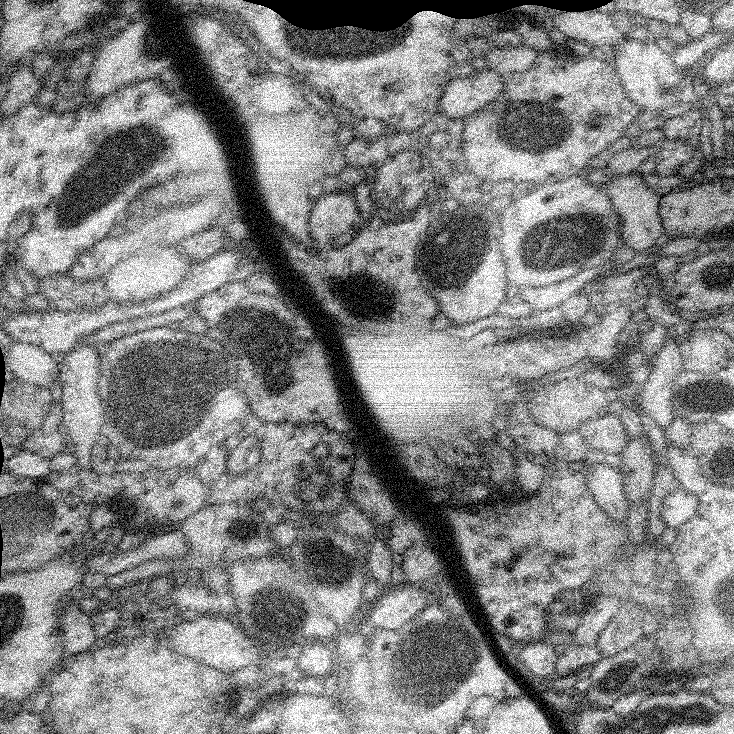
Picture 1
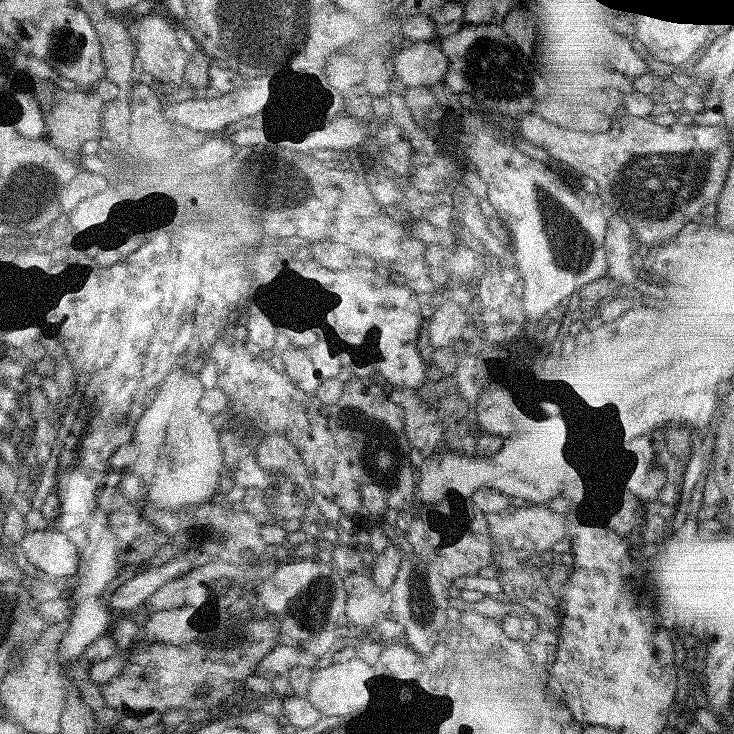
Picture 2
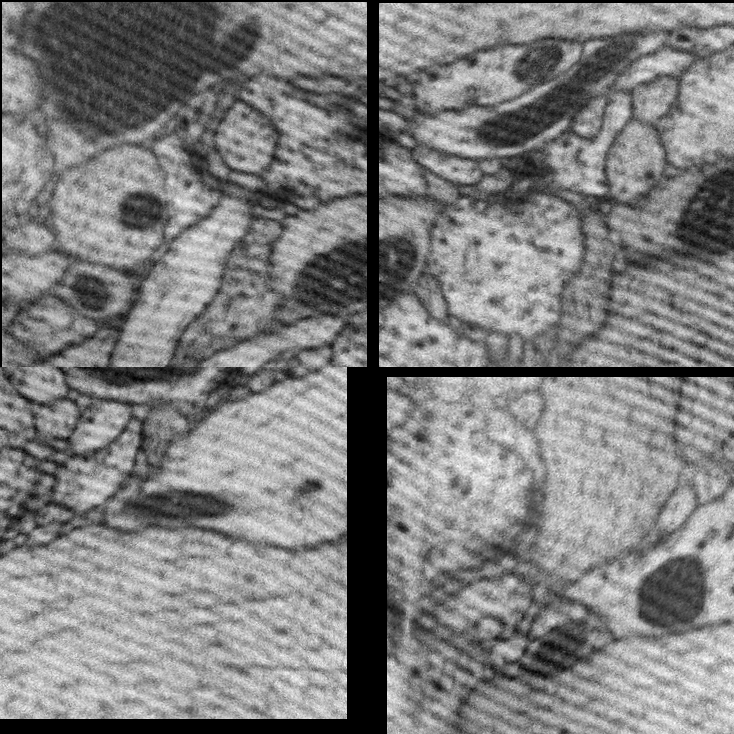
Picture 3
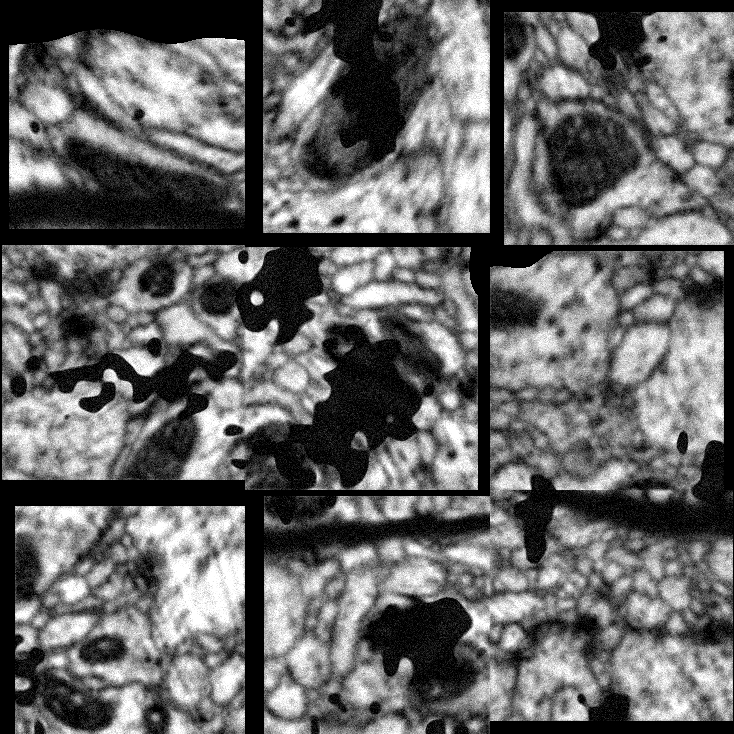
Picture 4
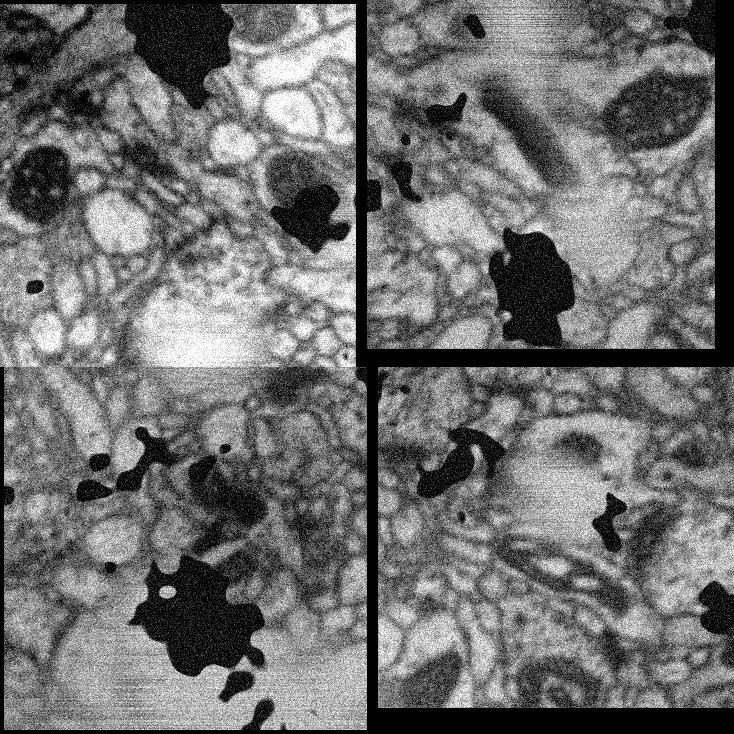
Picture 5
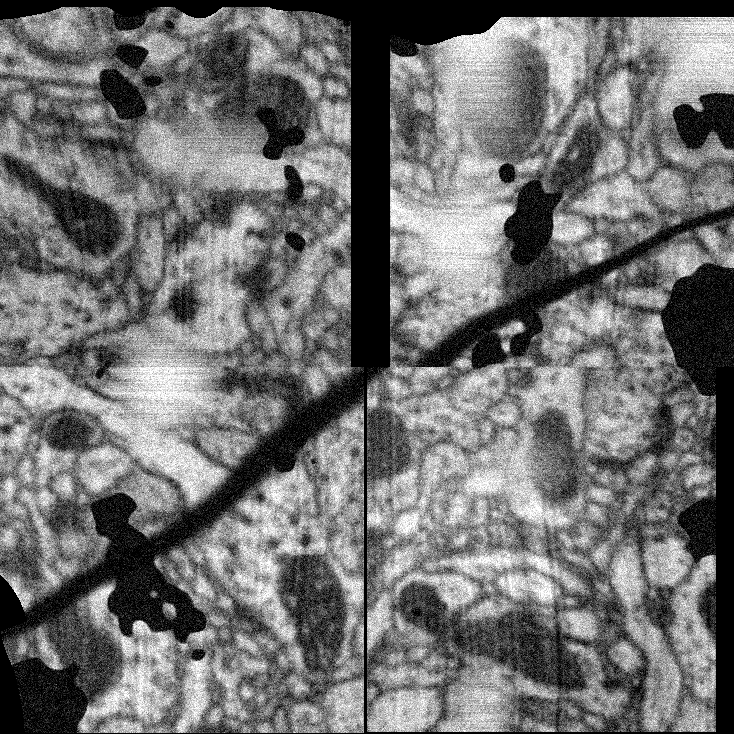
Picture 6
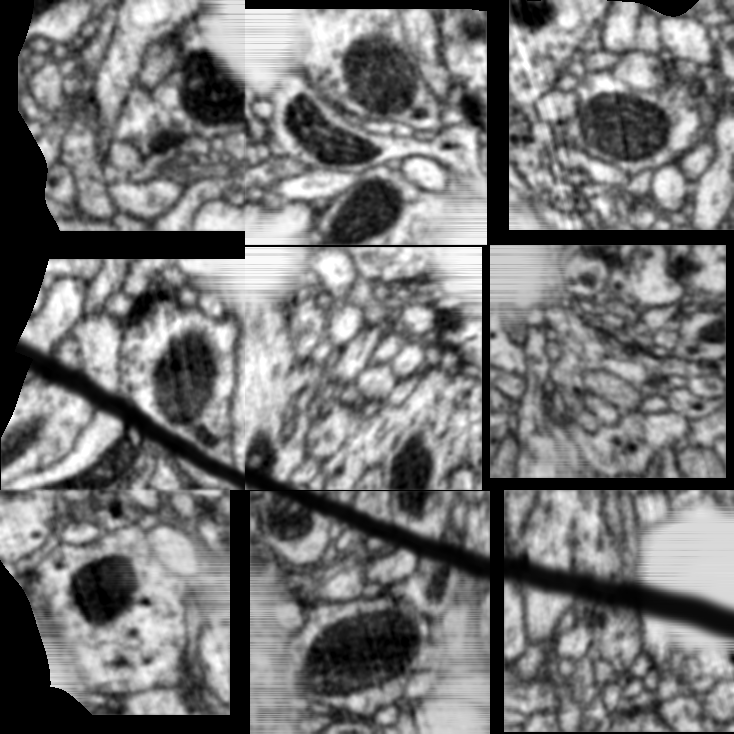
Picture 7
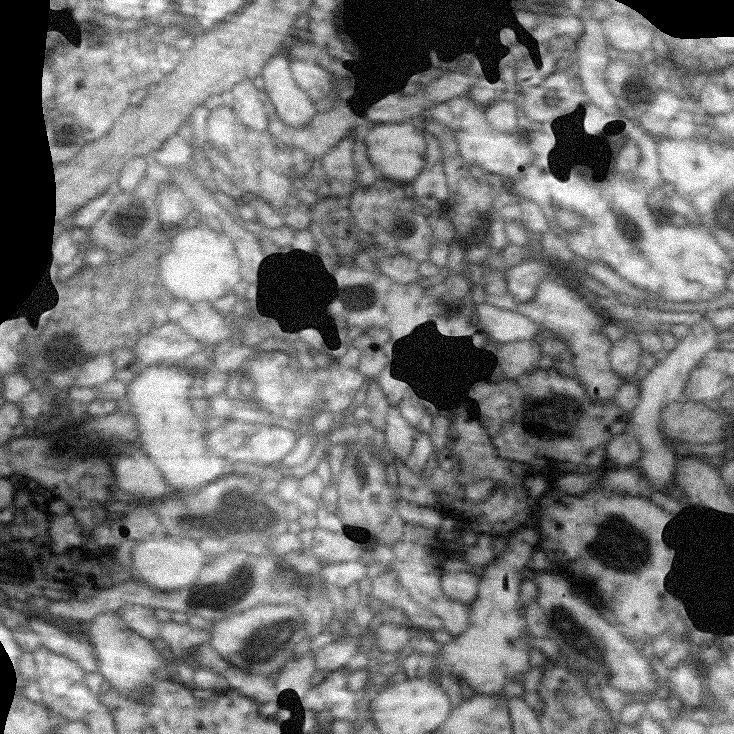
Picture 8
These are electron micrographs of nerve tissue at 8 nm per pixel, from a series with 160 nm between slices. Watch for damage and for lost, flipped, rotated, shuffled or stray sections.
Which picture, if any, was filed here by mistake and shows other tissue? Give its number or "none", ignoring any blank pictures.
3

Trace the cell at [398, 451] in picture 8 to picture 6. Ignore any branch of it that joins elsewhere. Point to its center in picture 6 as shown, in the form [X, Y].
[422, 381]

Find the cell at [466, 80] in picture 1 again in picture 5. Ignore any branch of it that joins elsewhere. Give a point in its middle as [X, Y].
[399, 40]

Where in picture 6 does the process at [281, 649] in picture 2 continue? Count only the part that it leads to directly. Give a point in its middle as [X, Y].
[386, 679]

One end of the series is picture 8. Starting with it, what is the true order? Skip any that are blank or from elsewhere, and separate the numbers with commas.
8, 5, 2, 6, 7, 1, 4

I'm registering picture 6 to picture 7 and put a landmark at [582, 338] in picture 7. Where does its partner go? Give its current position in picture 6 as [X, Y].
[274, 398]

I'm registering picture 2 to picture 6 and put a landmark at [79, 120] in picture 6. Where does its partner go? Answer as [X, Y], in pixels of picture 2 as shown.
[655, 109]

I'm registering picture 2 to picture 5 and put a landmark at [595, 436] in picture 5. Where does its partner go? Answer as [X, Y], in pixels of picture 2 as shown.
[516, 525]

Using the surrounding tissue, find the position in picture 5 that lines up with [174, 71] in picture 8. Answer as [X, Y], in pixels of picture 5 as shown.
[57, 43]

